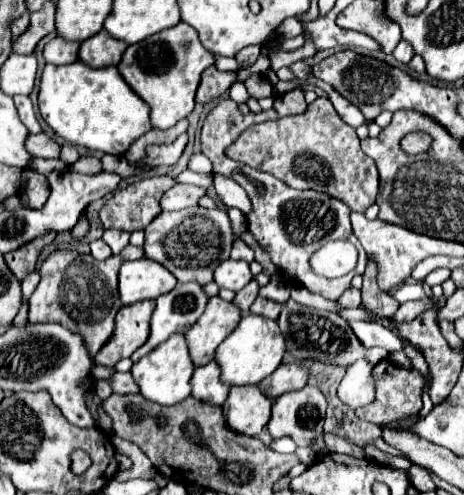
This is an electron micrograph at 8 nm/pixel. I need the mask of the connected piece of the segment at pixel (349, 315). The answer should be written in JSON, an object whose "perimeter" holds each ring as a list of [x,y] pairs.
{"perimeter":[[[342,308],[342,310],[338,310],[338,314],[344,318],[344,320],[374,320],[374,322],[380,322],[380,318],[376,316],[376,318],[366,318],[366,314],[360,310],[360,308],[356,308],[356,310],[346,310],[346,308]]]}

